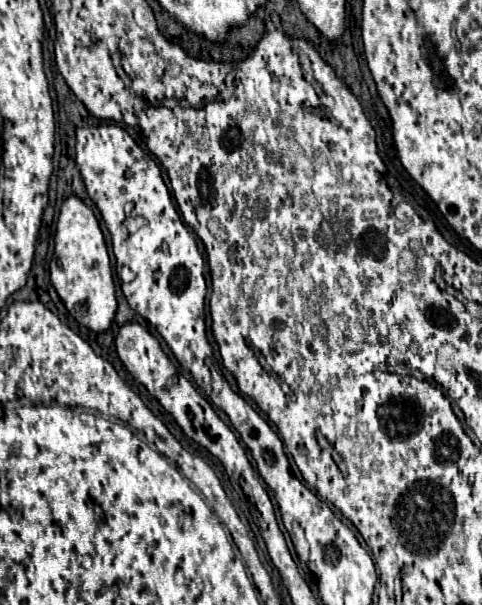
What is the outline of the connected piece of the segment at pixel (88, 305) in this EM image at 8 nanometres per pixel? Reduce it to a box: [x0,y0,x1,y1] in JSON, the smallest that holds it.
[49,196,118,334]

